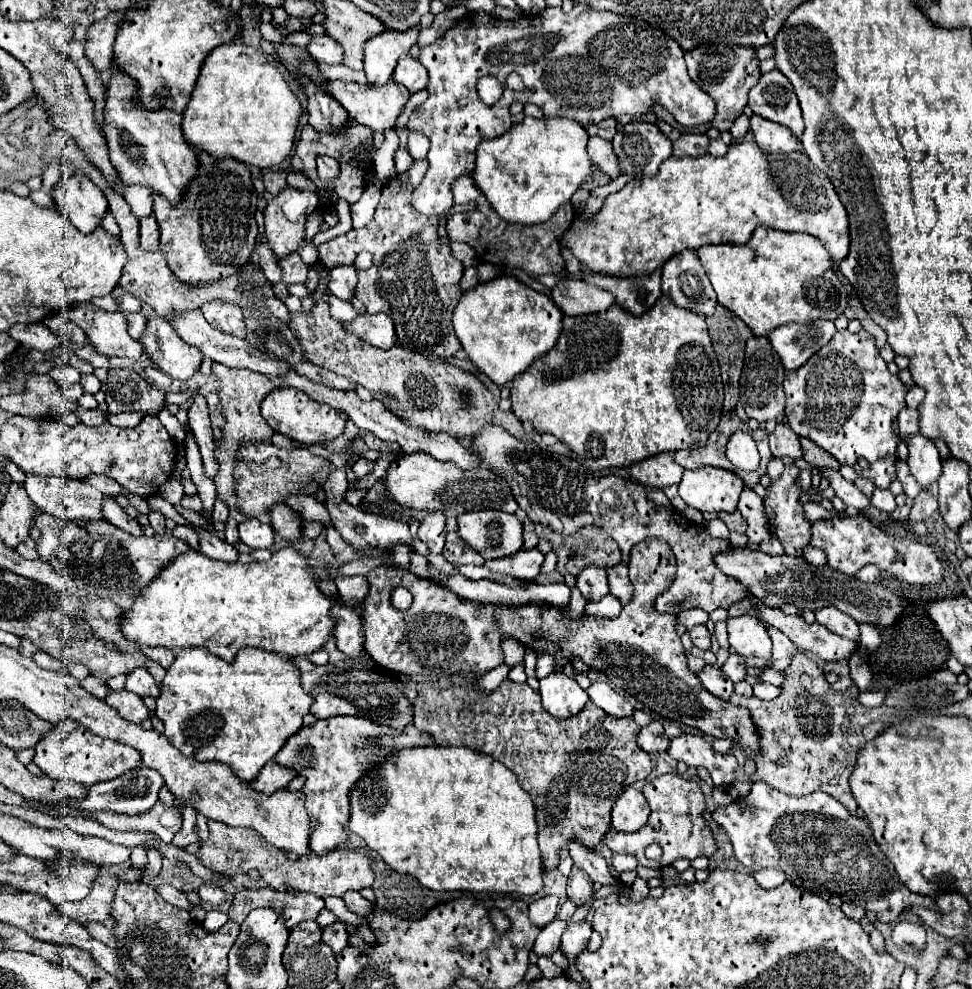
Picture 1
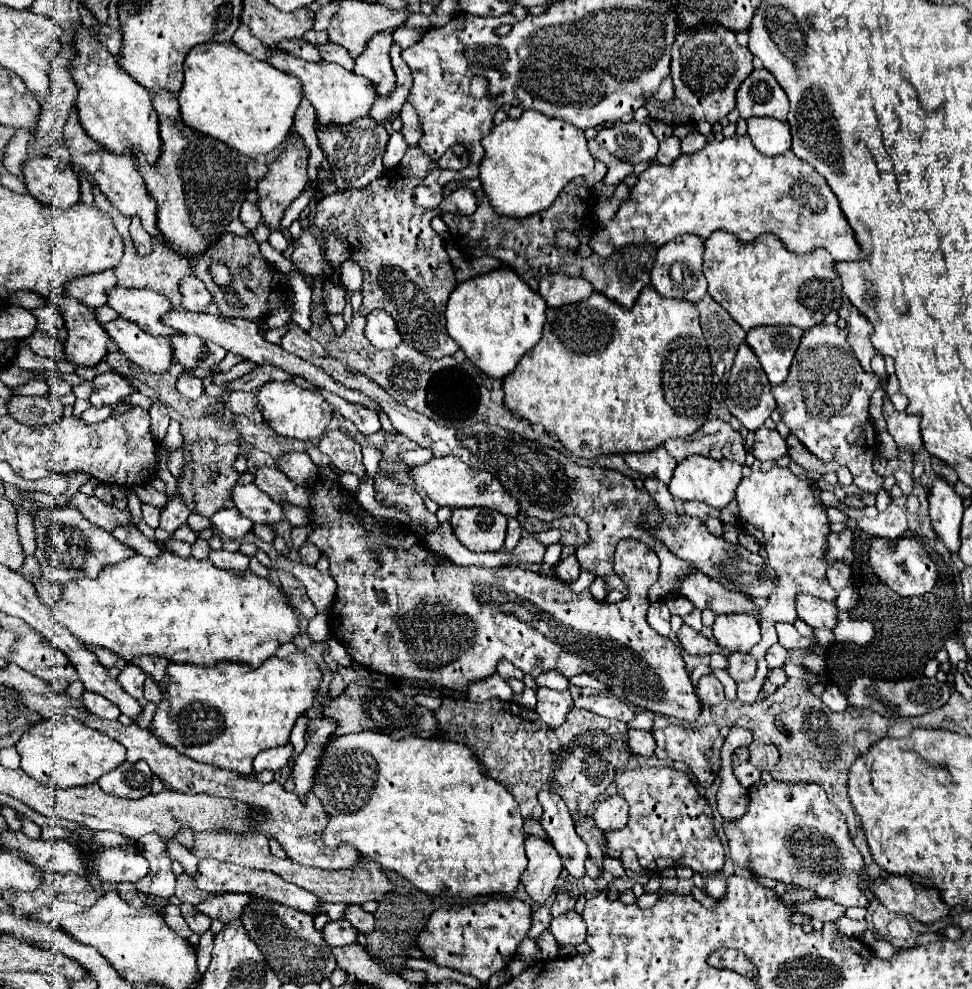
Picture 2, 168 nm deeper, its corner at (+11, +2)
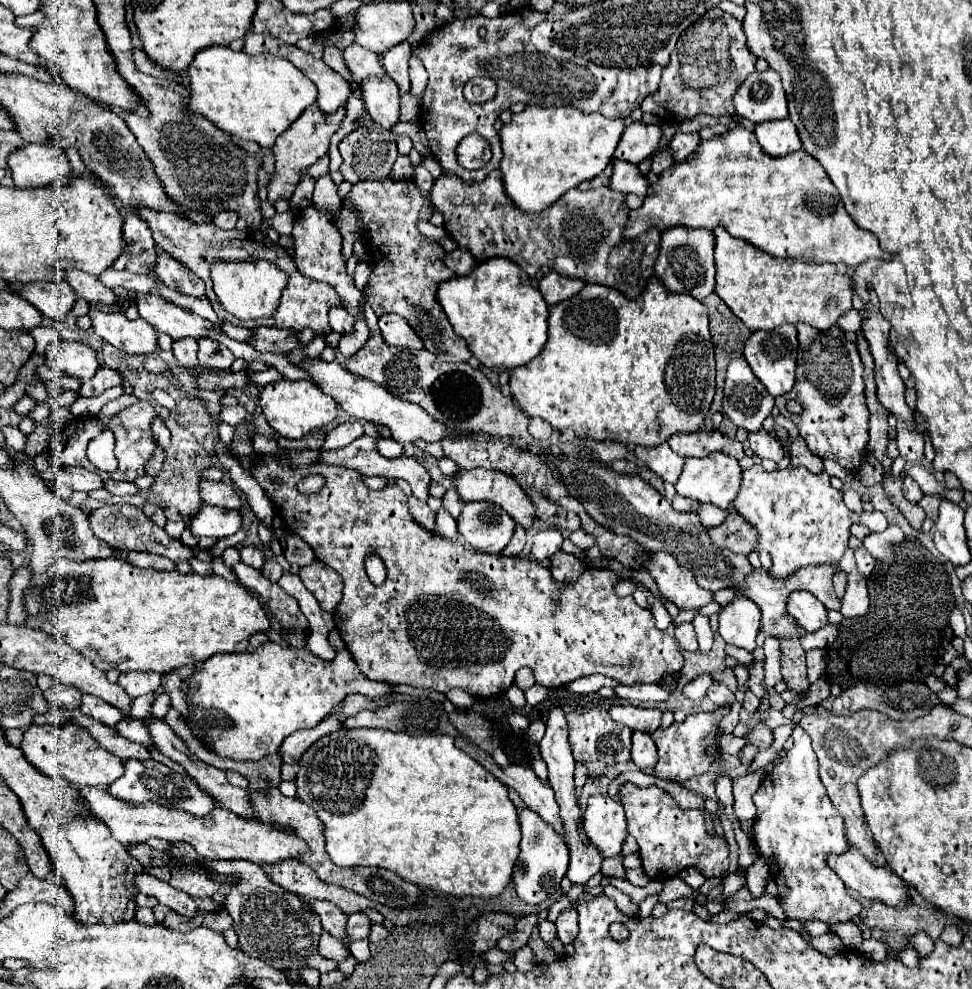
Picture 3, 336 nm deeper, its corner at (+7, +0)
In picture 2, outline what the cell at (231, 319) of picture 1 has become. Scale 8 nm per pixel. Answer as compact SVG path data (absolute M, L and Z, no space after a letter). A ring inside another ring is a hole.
M185 276L179 282L179 292L183 296L183 308L191 312L203 312L211 302L211 294L203 288L201 280L195 280L195 276Z

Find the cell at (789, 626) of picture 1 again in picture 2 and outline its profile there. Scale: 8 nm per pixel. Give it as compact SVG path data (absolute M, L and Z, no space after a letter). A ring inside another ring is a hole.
M699 570L683 574L679 582L679 594L687 598L699 610L713 610L715 614L731 614L731 612L751 612L759 616L759 610L753 602L739 592L725 590L717 580L711 580Z

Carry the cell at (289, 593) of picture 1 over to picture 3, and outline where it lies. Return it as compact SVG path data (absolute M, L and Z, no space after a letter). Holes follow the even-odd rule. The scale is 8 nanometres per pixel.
M117 556L89 562L59 560L49 568L47 574L31 580L23 600L29 614L47 616L47 634L67 642L79 654L91 658L91 662L103 672L109 668L119 668L121 672L169 672L185 664L195 666L213 654L243 652L247 650L253 634L269 632L271 628L269 616L259 604L259 598L237 582L229 582L219 576L181 574L177 570L143 570Z

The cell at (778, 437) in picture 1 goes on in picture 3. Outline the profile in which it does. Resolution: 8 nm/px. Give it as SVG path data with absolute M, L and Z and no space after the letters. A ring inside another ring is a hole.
M757 430L757 432L751 432L749 434L749 444L751 444L751 450L755 456L759 458L769 458L773 462L779 462L785 452L783 452L783 446L779 444L777 438L773 438L767 430Z

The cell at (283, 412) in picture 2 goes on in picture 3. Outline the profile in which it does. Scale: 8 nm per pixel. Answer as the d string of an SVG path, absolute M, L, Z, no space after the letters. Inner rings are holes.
M281 380L267 384L259 394L259 404L267 422L285 438L303 438L313 430L325 430L337 416L337 402L309 380Z

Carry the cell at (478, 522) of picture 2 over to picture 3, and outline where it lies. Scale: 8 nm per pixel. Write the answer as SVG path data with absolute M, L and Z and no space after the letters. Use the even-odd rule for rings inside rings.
M467 502L457 518L461 536L471 548L487 554L503 552L513 536L515 520L499 506L489 502Z

